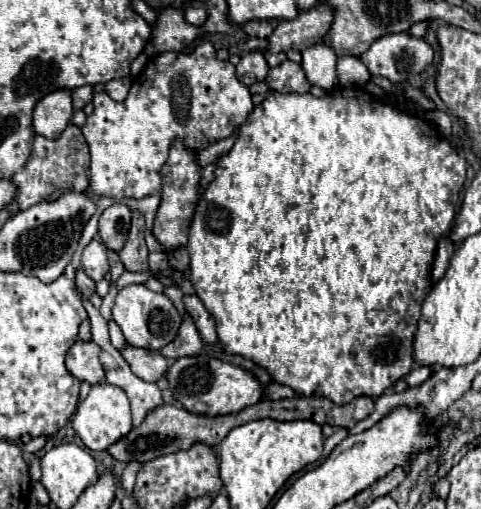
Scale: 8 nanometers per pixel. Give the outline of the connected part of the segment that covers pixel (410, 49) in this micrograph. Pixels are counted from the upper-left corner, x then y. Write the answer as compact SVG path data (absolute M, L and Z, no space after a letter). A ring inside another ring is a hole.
M406 33L384 35L360 57L372 75L382 75L392 83L418 79L418 73L432 63L434 51L424 39Z

